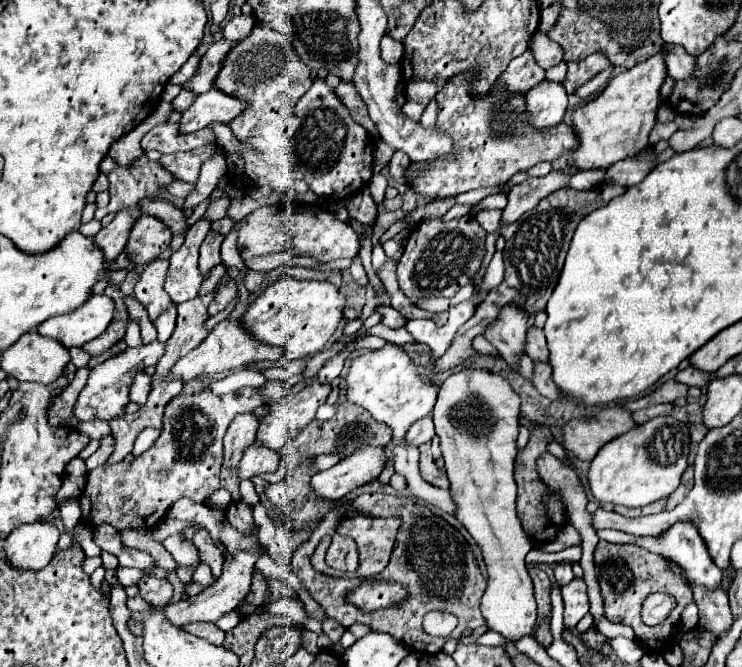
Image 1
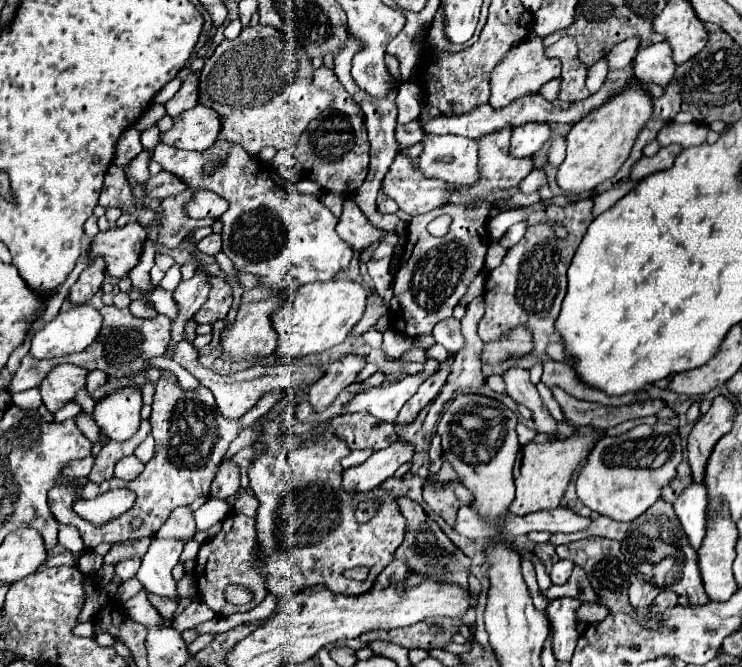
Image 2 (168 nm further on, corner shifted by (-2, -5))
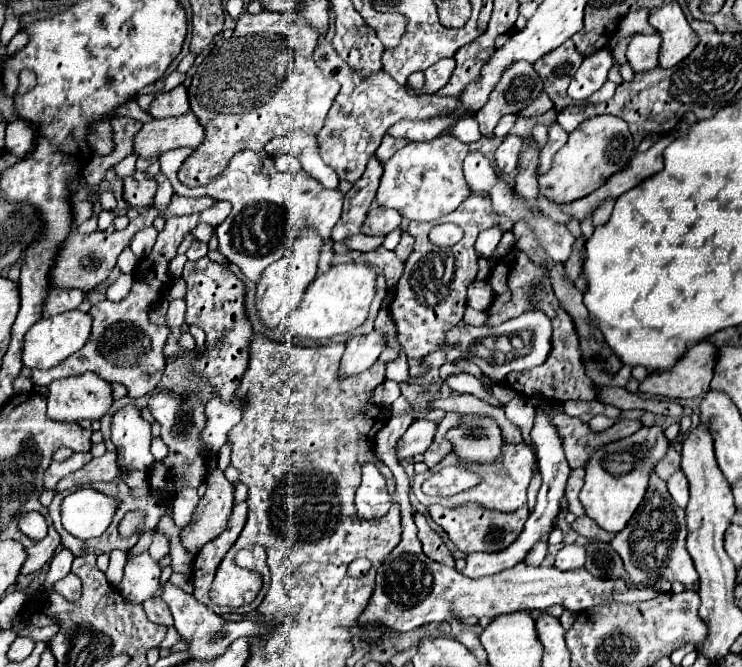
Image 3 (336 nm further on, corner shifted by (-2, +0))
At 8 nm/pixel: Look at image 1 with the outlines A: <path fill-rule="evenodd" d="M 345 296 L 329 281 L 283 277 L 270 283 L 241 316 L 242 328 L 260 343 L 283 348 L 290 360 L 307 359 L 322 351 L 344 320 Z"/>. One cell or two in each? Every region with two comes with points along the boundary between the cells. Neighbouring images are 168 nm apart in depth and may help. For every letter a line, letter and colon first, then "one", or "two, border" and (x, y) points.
A: one

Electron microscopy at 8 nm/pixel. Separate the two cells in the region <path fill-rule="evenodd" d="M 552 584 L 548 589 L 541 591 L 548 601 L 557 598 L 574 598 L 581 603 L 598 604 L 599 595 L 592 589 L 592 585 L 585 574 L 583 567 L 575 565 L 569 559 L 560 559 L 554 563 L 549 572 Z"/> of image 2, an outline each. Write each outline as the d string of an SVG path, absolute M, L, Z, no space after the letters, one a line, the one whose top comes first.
M560 559L554 563L552 571L549 572L552 584L565 584L570 578L573 568L575 568L575 562L569 559Z
M575 565L568 581L562 585L551 584L548 589L541 591L542 596L548 601L555 601L557 598L574 598L581 603L598 604L599 595L592 589L592 585L585 574L583 567Z

